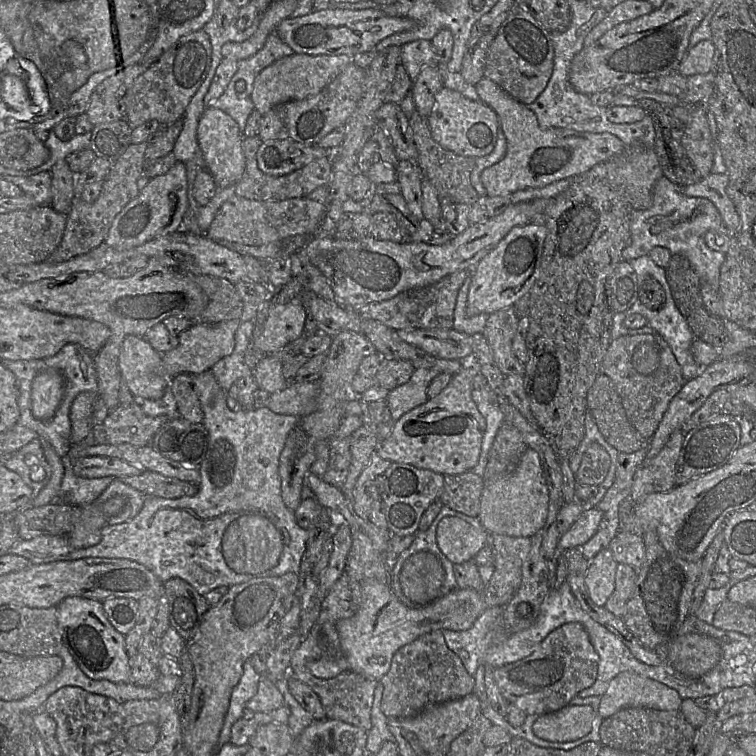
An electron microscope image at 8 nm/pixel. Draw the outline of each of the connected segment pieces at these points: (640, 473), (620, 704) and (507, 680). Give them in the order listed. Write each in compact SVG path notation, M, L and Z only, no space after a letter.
M685 428L674 431L661 451L647 457L637 468L630 498L640 501L652 493L667 492L676 486L676 465L685 437Z
M625 671L618 674L601 696L598 714L604 719L623 708L680 710L678 692L658 681Z
M569 622L551 631L530 655L495 668L494 678L509 703L528 715L542 715L569 705L581 690L590 687L597 677L598 662L599 657L583 625Z

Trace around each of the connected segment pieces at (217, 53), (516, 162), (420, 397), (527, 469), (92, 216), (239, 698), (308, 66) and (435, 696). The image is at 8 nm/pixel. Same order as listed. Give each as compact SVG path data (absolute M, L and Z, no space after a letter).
M217 5L213 17L203 27L204 31L209 35L213 50L212 66L218 67L222 60L221 48L227 42L243 42L252 37L258 29L259 19L248 28L240 30L236 24L223 26L220 21L220 15L217 11Z
M486 77L475 84L475 89L480 100L490 106L500 118L507 142L505 156L481 173L481 182L488 196L511 195L521 189L540 188L561 179L572 178L622 153L626 148L617 136L609 132L541 128L536 114L527 105Z
M417 368L405 384L390 391L387 400L395 421L428 401L428 387L439 373L441 372L433 368Z
M528 447L515 466L489 458L483 478L478 519L490 534L532 537L544 526L548 517L550 492L540 454L535 449Z
M148 141L139 144L132 143L112 164L109 174L102 182L102 190L96 201L88 203L74 196L71 209L67 214L68 220L62 241L47 261L61 263L88 253L105 242L114 218L141 191L138 188L138 180L145 175L144 160L148 145Z
M251 658L244 663L243 675L230 698L229 708L219 735L216 754L224 744L230 741L232 725L244 716L246 704L257 693L258 683L266 671L257 673L251 663Z
M293 53L283 57L262 70L255 79L252 101L262 115L276 105L289 100L301 100L320 93L347 65L352 57L342 55L308 55Z
M441 630L423 634L399 648L389 671L378 681L383 686L381 709L386 717L409 718L429 704L461 698L474 691L475 680L460 657L450 650Z

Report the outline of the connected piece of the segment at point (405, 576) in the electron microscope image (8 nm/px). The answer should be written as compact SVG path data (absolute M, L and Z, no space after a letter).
M443 505L432 525L425 532L417 531L412 544L396 557L396 561L390 569L389 585L396 597L405 606L410 608L425 607L438 598L458 589L455 577L455 566L440 550L436 540L436 529L442 518L457 516L466 520L470 517L462 512Z

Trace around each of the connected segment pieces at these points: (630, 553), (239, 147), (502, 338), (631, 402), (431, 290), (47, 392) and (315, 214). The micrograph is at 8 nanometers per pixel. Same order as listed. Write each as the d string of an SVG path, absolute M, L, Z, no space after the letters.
M620 530L608 549L619 564L627 564L639 570L645 561L645 545L641 535Z
M209 105L199 119L197 141L202 151L206 170L208 170L218 190L236 185L246 171L244 132L237 122L225 111Z
M510 306L489 314L482 332L492 350L496 365L504 375L524 375L524 363L516 357L512 347L518 321L516 307Z
M656 331L622 335L611 340L602 362L601 371L611 379L632 425L640 435L650 440L657 430L670 401L680 391L685 381L681 366L677 362L670 345Z
M468 270L454 272L433 284L406 290L385 301L364 305L359 308L359 315L379 321L394 330L453 328L457 295L469 276L471 273Z
M55 369L39 374L32 383L32 413L36 418L51 419L60 406L66 379Z
M234 195L220 208L209 231L204 232L215 240L262 246L296 235L313 235L317 232L326 212L325 203L308 196L286 200L251 200Z

